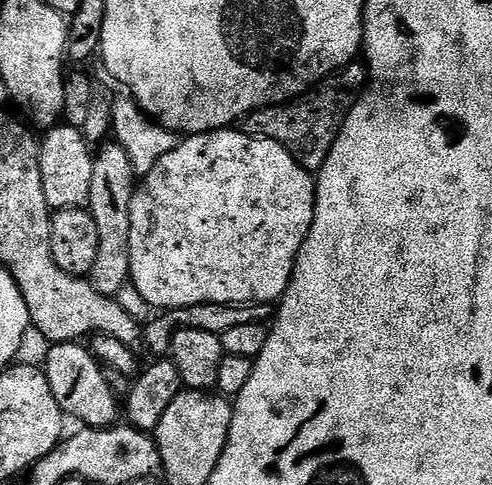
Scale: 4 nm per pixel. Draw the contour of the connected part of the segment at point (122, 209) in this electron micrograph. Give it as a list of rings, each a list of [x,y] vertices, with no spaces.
[[[109,142],[93,159],[93,173],[86,211],[94,218],[98,230],[98,248],[90,282],[103,296],[116,298],[130,280],[130,202],[134,191],[134,173],[122,146]]]

